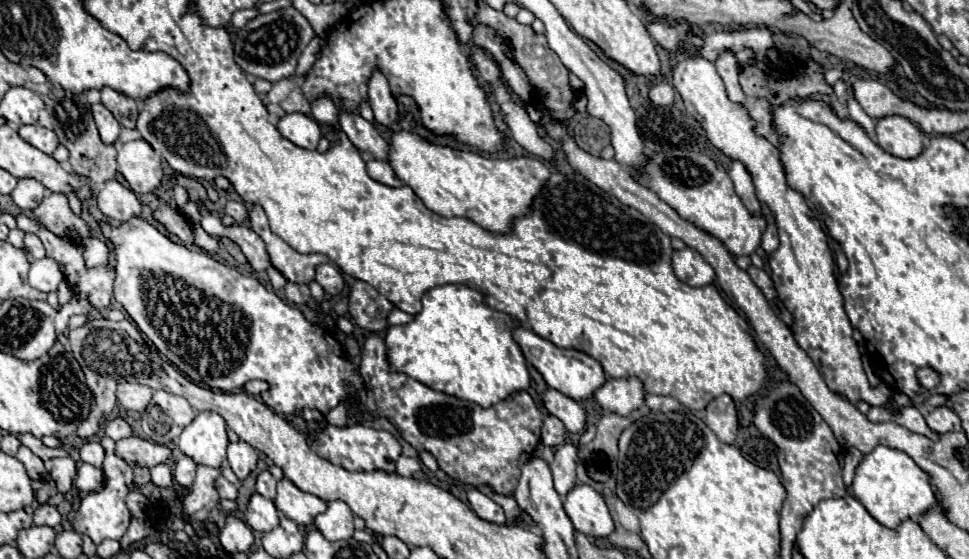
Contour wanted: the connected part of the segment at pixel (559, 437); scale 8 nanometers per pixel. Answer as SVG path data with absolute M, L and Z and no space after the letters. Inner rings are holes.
M548 416L548 418L544 420L542 434L540 434L542 444L544 444L544 446L550 446L550 448L556 448L556 446L564 444L564 438L566 438L564 424L562 424L556 416Z

